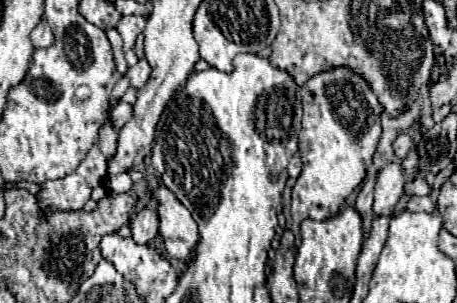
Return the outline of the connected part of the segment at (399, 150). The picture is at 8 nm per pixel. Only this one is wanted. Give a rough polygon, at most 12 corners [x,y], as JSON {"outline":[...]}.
{"outline":[[399,134],[393,142],[393,150],[399,158],[405,158],[413,140],[409,134]]}

